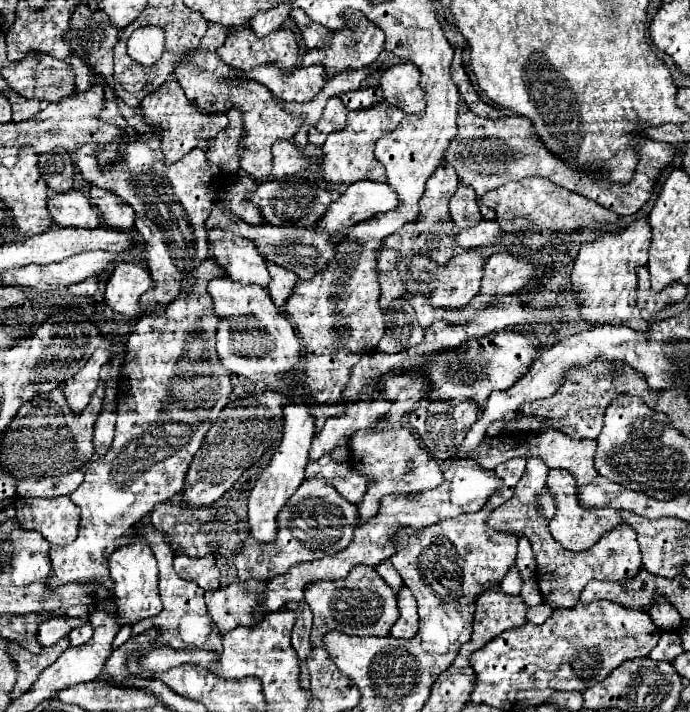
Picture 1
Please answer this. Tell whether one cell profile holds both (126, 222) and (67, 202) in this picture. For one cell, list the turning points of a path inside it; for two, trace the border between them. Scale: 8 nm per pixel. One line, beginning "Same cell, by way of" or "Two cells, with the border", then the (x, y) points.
Two cells, with the border (86, 193), (89, 196), (92, 204), (94, 204), (94, 206), (96, 206), (96, 208), (100, 211), (100, 216), (102, 216), (103, 225)

